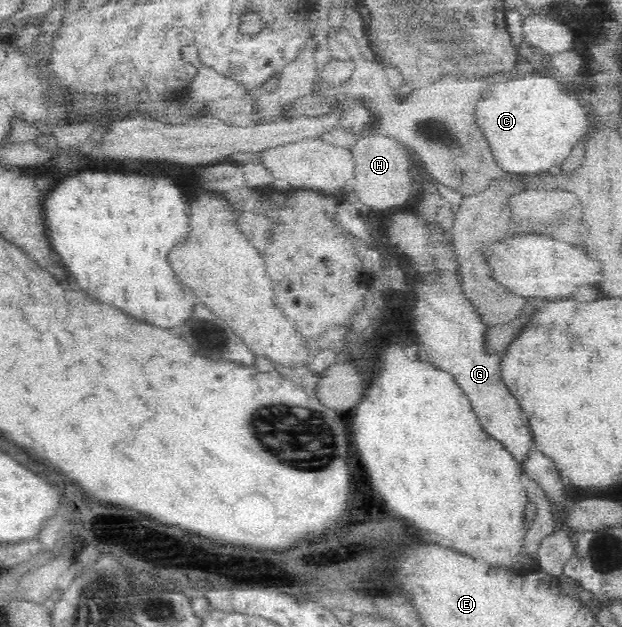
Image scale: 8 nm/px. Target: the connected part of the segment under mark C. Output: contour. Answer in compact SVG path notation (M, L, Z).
M534 73L533 78L517 78L489 86L475 112L475 122L489 142L497 164L511 174L543 172L559 166L577 140L587 136L591 121L579 100L563 92L555 78Z

